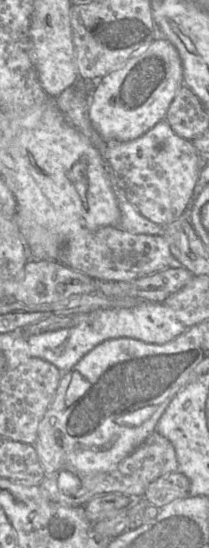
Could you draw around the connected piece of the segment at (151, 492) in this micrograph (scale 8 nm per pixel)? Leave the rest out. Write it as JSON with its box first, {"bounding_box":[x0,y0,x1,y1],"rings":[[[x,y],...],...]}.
{"bounding_box":[144,471,189,508],"rings":[[[180,471],[165,474],[153,481],[145,491],[144,498],[158,508],[189,495],[189,479]]]}

